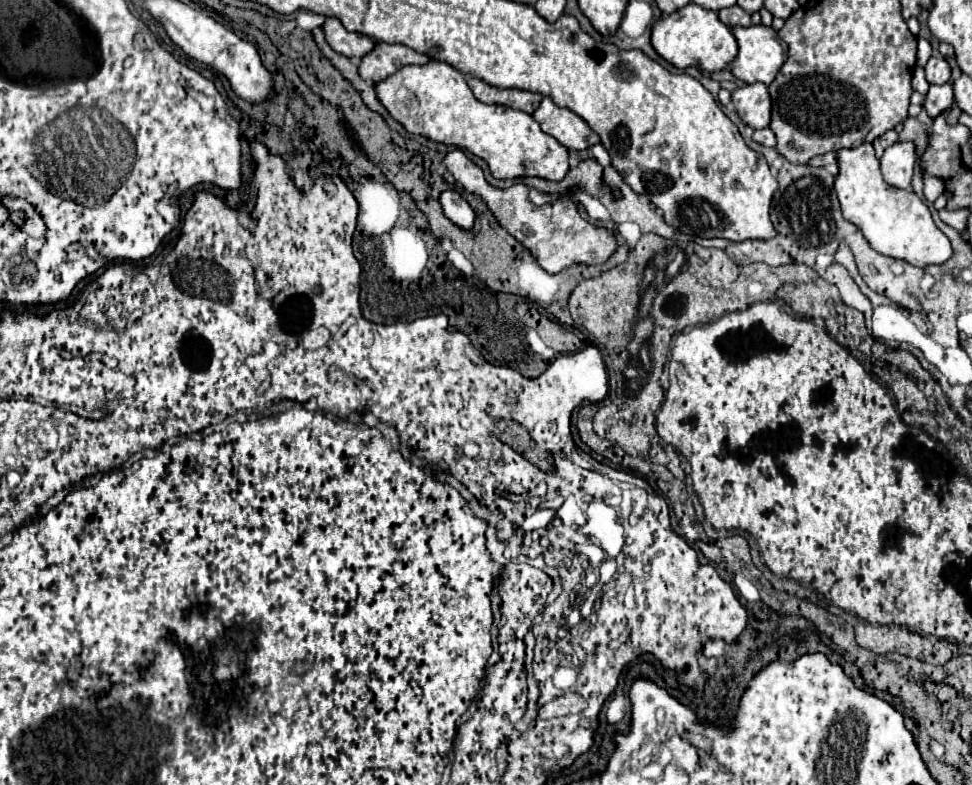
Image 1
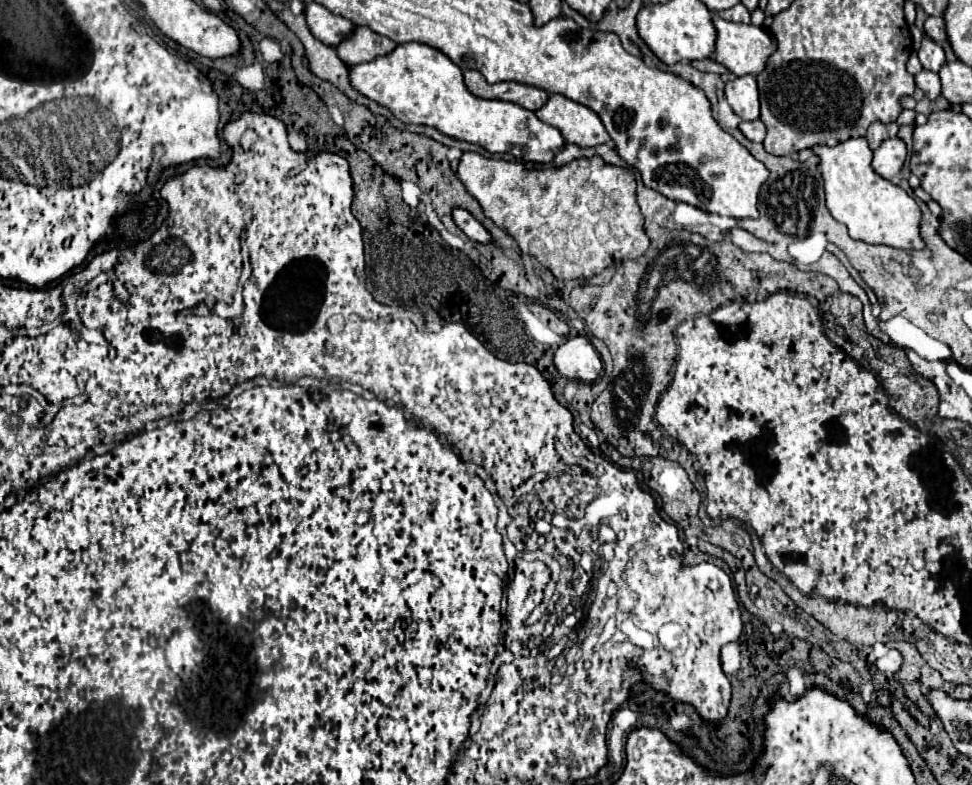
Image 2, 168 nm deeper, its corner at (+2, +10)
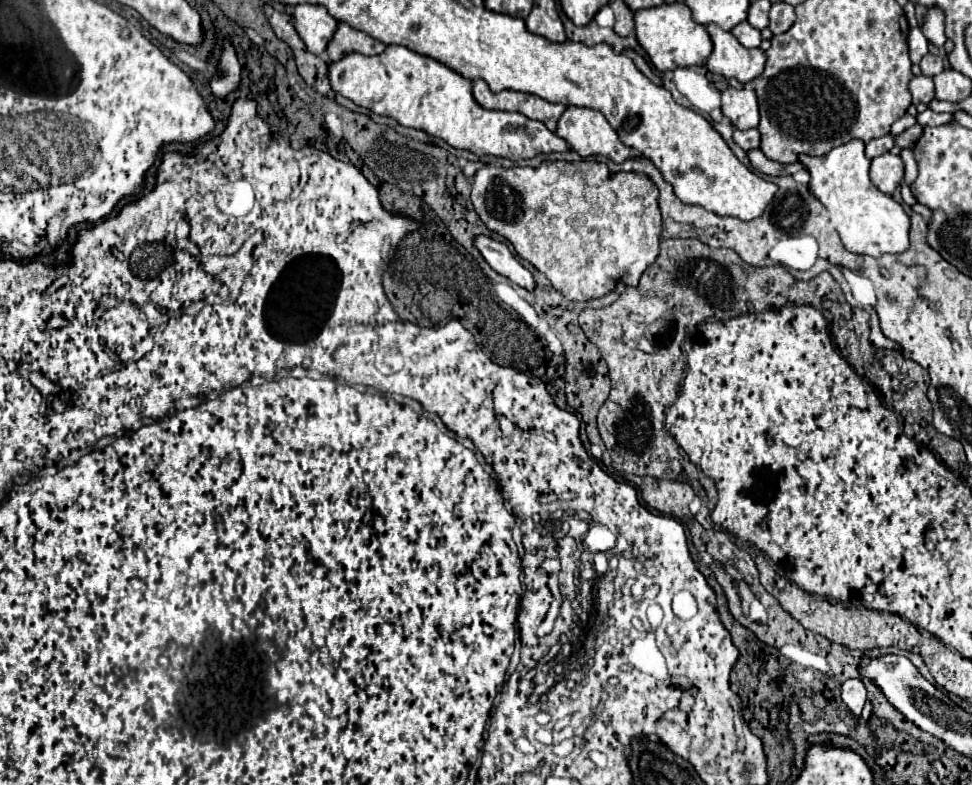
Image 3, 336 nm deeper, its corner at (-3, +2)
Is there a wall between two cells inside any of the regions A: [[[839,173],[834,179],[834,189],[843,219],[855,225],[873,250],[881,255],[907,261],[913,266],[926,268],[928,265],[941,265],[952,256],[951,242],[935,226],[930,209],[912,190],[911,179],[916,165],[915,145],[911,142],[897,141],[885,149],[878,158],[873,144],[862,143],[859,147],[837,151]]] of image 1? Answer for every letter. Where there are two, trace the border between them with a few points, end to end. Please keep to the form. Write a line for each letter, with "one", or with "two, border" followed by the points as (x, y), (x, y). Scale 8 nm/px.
A: two, border (880, 158), (879, 167), (882, 178), (888, 184), (911, 190)

